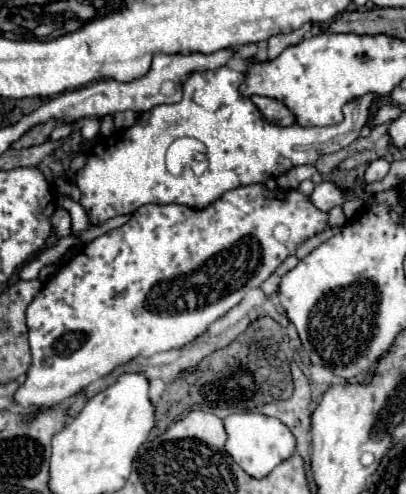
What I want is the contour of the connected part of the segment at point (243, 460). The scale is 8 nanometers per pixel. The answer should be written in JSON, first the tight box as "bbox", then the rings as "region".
{"bbox":[224,412,296,478],"region":[[[256,412],[232,414],[224,420],[224,428],[228,432],[226,452],[234,458],[234,462],[252,478],[266,478],[280,462],[286,462],[296,452],[296,438],[286,424],[278,418],[270,418]]]}

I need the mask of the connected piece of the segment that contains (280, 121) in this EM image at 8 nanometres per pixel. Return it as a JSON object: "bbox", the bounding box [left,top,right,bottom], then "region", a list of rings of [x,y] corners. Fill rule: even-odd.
{"bbox":[252,96,294,126],"region":[[[252,96],[252,102],[260,108],[260,112],[264,114],[266,120],[278,124],[278,126],[290,126],[294,124],[294,114],[276,98],[268,98],[268,96]]]}

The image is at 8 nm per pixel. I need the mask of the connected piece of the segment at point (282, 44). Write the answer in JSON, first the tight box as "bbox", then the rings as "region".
{"bbox":[268,24,310,62],"region":[[[304,24],[302,28],[298,28],[298,30],[294,30],[294,32],[290,32],[290,34],[276,34],[276,36],[272,36],[270,40],[268,40],[268,62],[272,62],[274,58],[278,58],[288,46],[294,46],[294,44],[298,44],[308,32],[310,32],[310,24]]]}

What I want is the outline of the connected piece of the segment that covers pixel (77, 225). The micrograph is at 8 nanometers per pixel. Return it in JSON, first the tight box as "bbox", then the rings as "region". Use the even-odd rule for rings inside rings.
{"bbox":[58,198,90,234],"region":[[[58,198],[58,206],[66,208],[70,212],[70,216],[72,216],[72,232],[74,234],[78,234],[78,232],[82,232],[82,230],[86,230],[90,226],[88,214],[84,212],[84,208],[78,202],[74,202],[70,198]]]}

